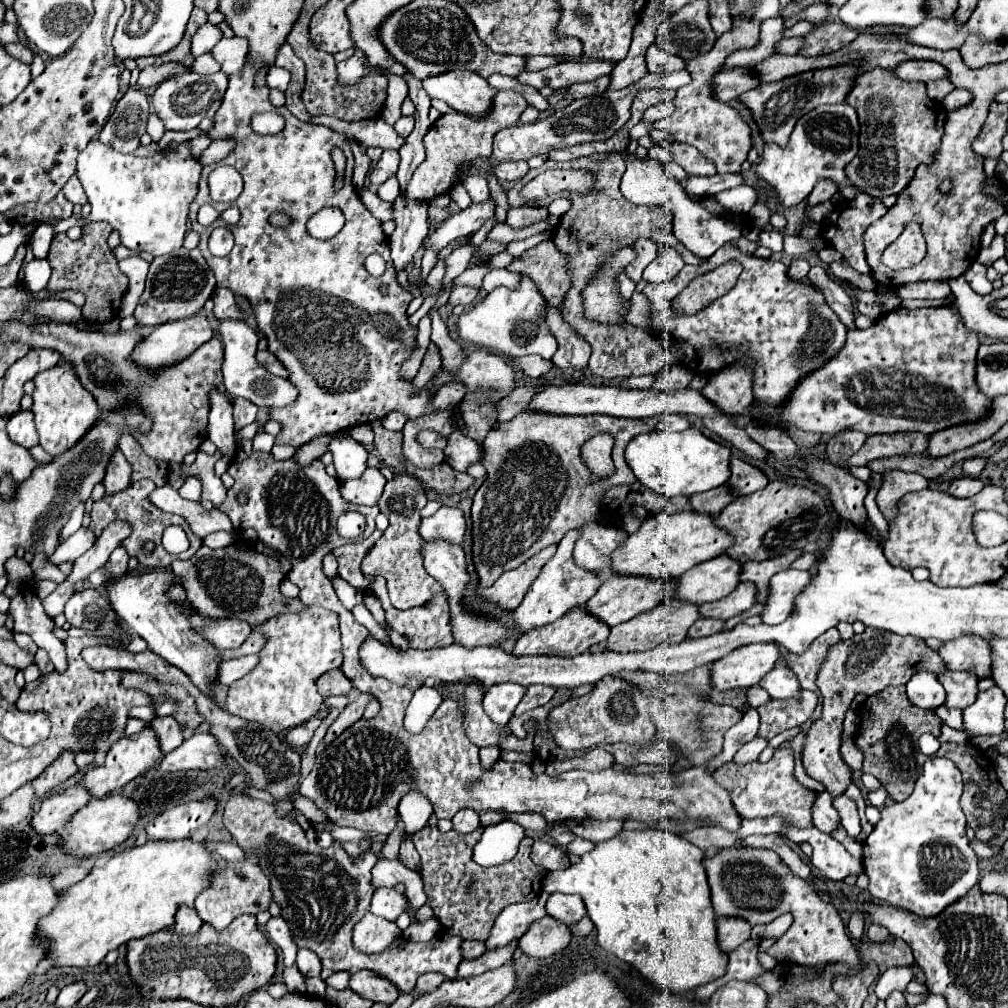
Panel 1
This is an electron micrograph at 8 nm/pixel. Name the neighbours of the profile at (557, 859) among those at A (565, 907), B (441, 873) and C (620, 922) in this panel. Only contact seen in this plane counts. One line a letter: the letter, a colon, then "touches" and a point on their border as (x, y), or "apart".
A: apart
B: touches (531, 857)
C: touches (558, 869)

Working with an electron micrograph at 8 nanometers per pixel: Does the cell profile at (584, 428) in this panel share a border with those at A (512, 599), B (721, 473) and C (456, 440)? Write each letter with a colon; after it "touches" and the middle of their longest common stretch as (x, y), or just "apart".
A: touches (519, 565)
B: touches (625, 449)
C: touches (484, 451)

